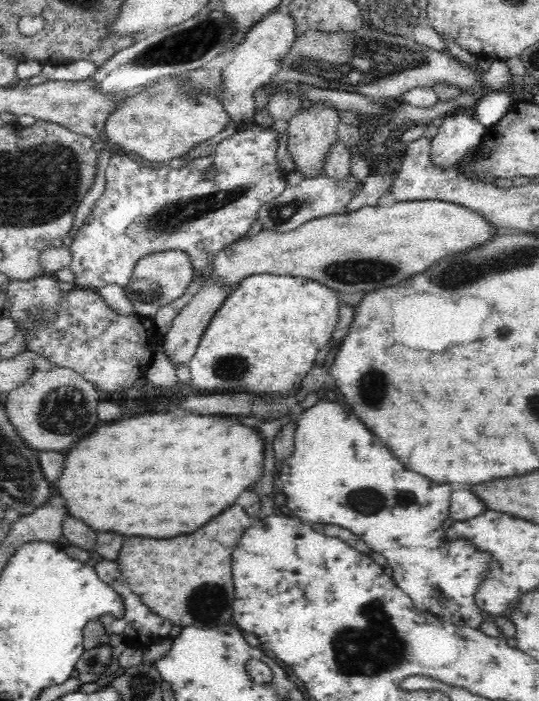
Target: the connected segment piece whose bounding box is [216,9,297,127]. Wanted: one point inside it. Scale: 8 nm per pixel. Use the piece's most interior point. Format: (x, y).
(258, 59)

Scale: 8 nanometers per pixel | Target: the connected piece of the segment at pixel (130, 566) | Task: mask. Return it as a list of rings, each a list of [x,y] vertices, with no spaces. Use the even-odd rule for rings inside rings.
[[[236,504],[192,534],[164,540],[130,536],[124,540],[118,556],[120,572],[134,594],[138,594],[152,612],[178,626],[216,628],[231,624],[234,584],[230,562],[242,532],[246,532],[250,526],[250,516]]]

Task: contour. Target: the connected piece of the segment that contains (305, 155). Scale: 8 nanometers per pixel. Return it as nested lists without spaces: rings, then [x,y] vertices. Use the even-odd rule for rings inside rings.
[[[313,104],[307,109],[301,108],[296,116],[288,120],[287,152],[293,158],[294,171],[302,172],[303,180],[312,180],[316,176],[322,176],[326,158],[332,150],[332,144],[338,140],[336,126],[341,122],[340,112],[327,104]]]

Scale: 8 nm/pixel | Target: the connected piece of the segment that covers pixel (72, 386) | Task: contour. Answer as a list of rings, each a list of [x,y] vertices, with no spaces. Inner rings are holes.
[[[54,365],[49,371],[35,369],[24,384],[3,396],[1,403],[16,433],[30,448],[64,452],[98,426],[97,406],[104,397],[98,394],[102,392],[75,370]]]

